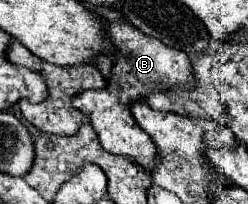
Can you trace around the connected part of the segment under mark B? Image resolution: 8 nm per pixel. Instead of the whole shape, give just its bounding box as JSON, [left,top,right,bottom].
[72,23,196,171]

